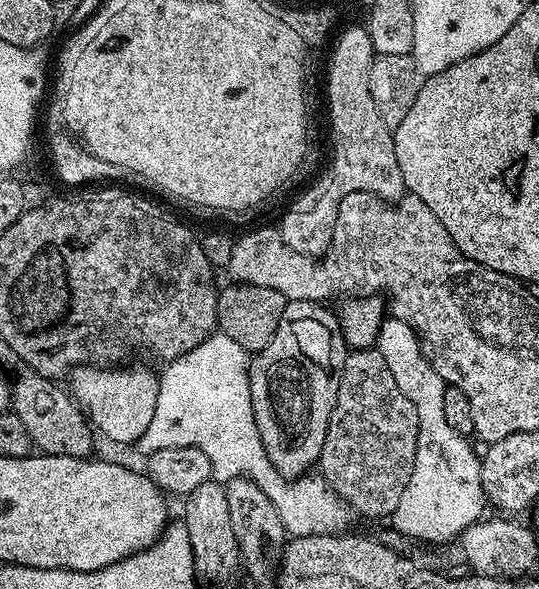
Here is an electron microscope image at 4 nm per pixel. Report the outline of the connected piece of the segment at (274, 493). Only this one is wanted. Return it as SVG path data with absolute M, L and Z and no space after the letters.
M215 332L206 338L196 348L184 352L174 361L165 363L160 370L158 387L160 396L156 396L156 416L152 416L152 424L148 424L148 432L140 436L137 449L143 450L143 455L160 452L160 448L168 448L175 443L200 448L210 461L210 473L213 481L223 484L234 478L247 476L255 482L266 496L272 500L276 512L280 512L280 520L284 524L290 538L300 536L324 536L325 534L341 534L352 519L352 511L346 501L338 495L325 478L310 472L305 476L289 479L283 476L268 458L268 452L260 438L256 426L256 416L252 412L252 392L250 391L251 355L232 336Z

